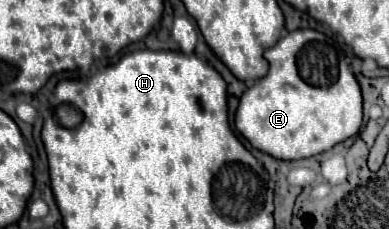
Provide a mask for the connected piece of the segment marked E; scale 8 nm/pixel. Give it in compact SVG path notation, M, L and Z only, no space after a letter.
M297 29L287 33L283 39L279 39L277 45L273 45L265 53L269 73L241 95L235 113L235 129L255 149L281 161L313 157L353 137L361 127L363 111L359 83L349 69L351 57L351 49L339 37L327 37L315 29Z

